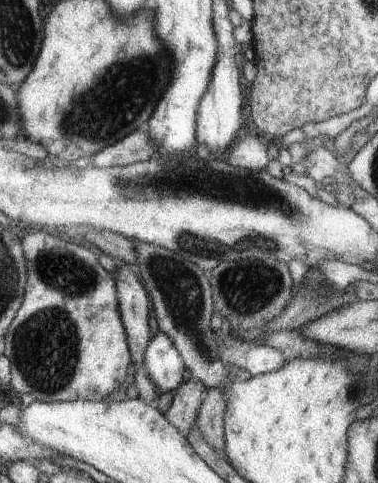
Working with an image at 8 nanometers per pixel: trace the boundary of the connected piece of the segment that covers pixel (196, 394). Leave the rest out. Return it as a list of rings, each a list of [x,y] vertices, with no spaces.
[[[189,379],[179,393],[175,395],[173,403],[169,405],[169,409],[165,411],[167,419],[187,437],[189,429],[197,425],[199,421],[199,409],[205,403],[205,393],[207,393],[207,385],[197,381],[197,379]]]

